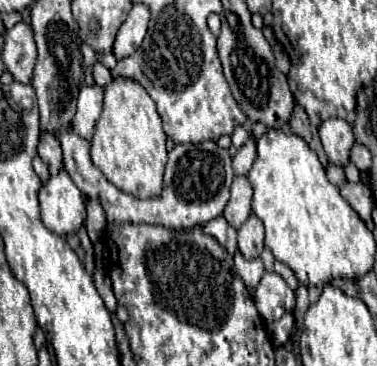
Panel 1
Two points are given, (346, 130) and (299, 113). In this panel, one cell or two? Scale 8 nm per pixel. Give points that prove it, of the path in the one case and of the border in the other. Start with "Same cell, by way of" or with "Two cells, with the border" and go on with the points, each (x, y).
Two cells, with the border (318, 127), (319, 136), (324, 151), (328, 156), (329, 163)

